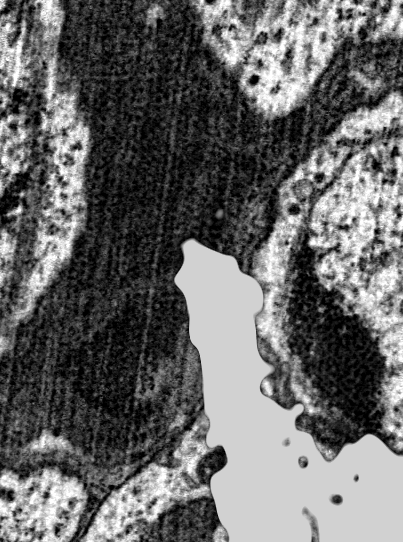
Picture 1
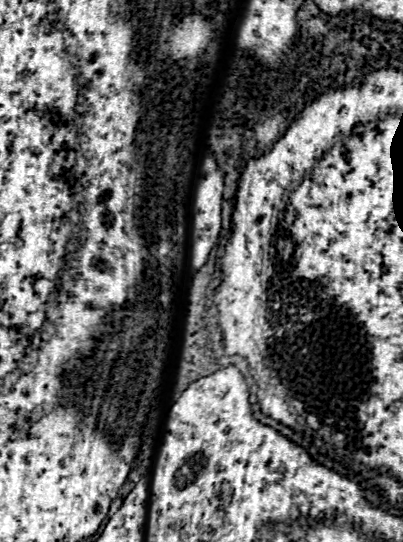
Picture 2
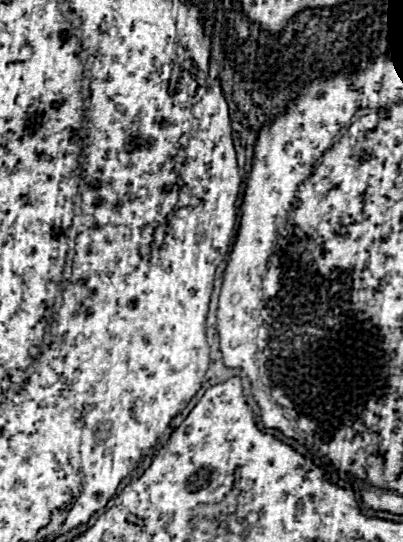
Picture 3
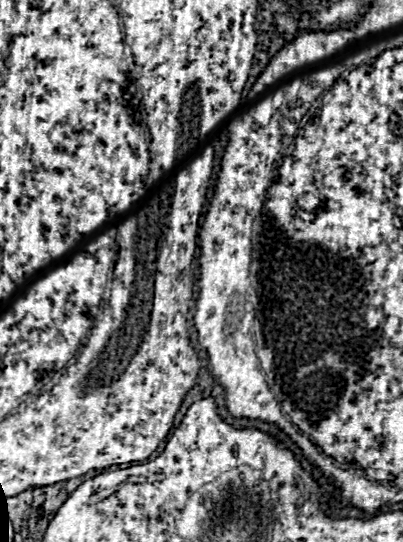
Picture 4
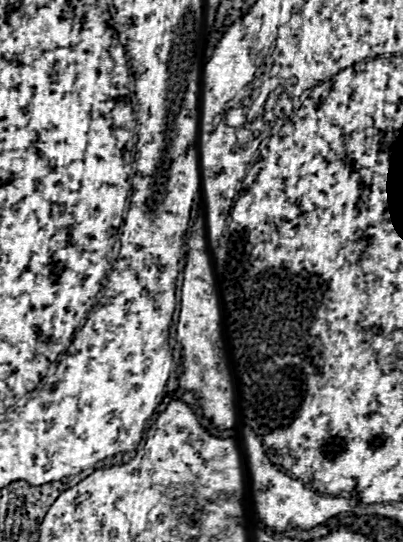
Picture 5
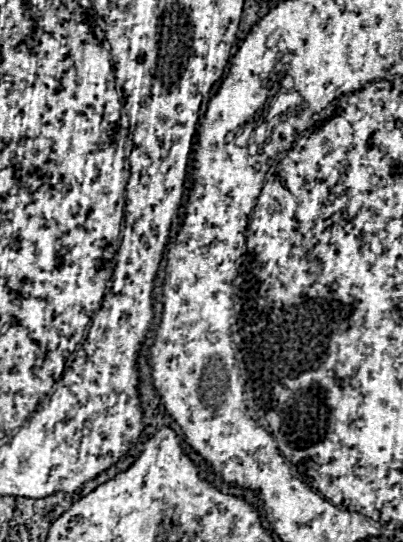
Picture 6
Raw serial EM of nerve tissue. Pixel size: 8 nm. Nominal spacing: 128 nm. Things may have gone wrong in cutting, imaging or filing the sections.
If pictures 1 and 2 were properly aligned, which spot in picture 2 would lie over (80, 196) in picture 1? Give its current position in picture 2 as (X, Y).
(96, 201)

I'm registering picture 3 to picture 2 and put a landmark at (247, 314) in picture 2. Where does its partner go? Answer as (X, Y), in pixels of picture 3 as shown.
(256, 316)

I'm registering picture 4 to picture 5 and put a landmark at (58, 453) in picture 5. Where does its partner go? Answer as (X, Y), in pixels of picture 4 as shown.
(70, 450)

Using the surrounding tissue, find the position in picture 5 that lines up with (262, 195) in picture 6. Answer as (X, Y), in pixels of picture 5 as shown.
(245, 175)

